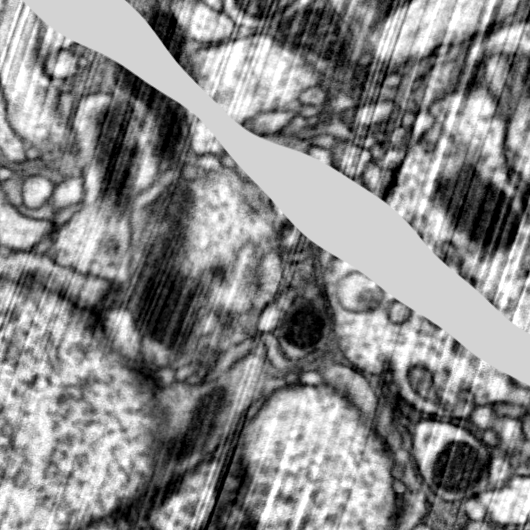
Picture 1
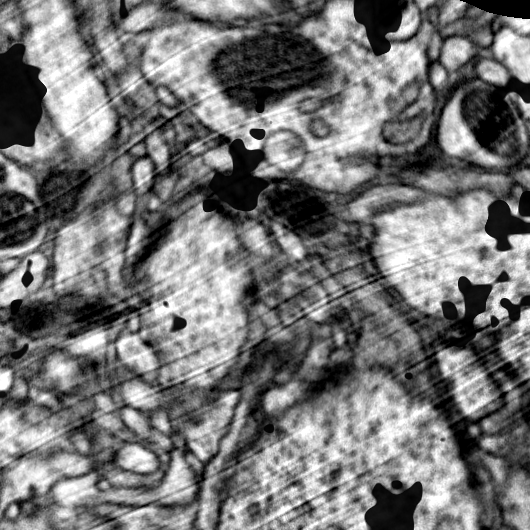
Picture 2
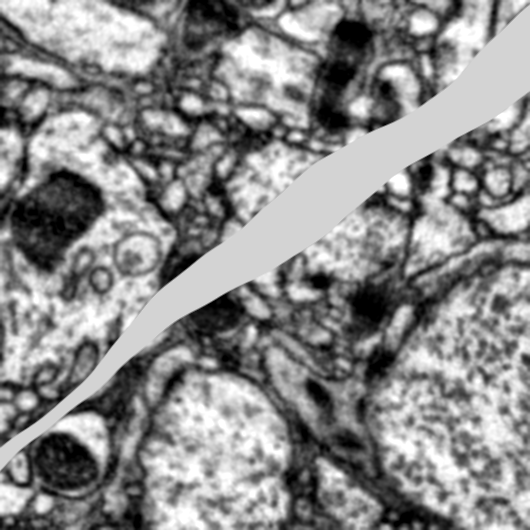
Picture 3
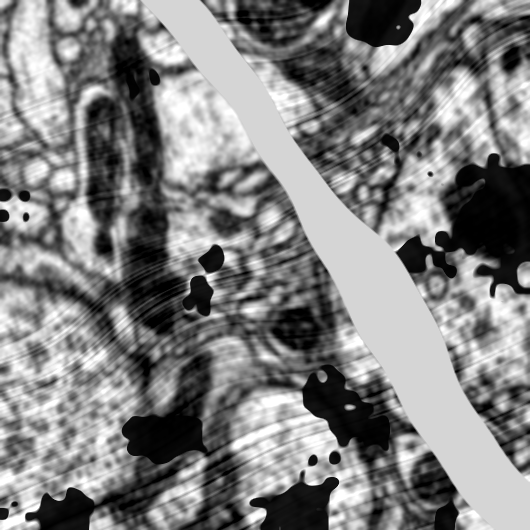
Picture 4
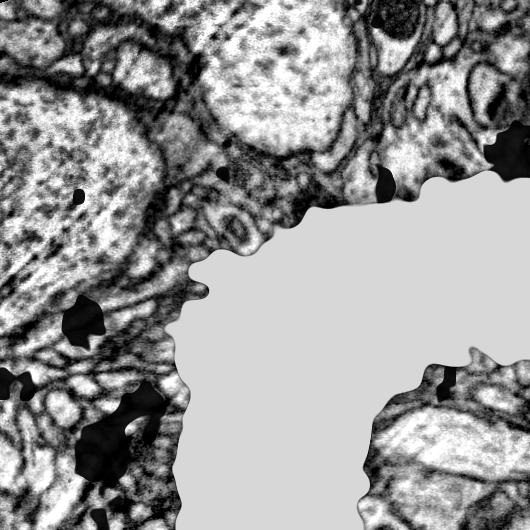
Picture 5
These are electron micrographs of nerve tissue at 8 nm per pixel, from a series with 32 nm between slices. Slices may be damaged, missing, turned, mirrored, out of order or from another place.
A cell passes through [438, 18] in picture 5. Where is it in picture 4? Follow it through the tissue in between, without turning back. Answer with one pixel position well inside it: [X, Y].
[529, 413]

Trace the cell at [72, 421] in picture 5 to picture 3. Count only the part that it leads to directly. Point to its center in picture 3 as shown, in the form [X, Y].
[496, 179]

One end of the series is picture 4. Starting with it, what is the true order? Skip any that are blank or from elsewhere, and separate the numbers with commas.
4, 1, 3, 2, 5

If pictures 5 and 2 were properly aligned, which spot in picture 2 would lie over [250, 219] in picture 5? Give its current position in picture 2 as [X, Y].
[311, 277]

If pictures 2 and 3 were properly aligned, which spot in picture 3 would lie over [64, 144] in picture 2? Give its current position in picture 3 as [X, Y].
[163, 19]

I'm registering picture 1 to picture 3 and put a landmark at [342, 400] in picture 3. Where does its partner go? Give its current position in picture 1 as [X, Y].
[187, 407]

